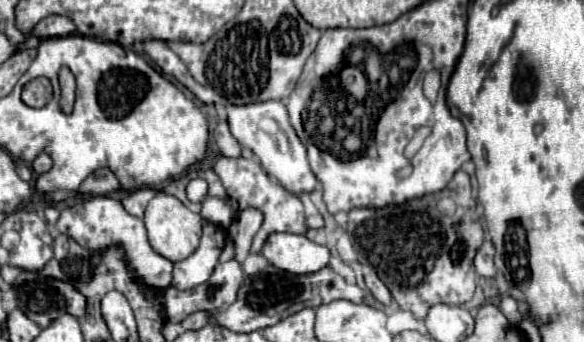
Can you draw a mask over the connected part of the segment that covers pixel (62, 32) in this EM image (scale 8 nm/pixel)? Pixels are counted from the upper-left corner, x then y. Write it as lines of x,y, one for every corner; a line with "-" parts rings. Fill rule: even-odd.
48,16
32,30
32,36
56,38
56,36
68,36
72,32
74,32
74,22
68,16

